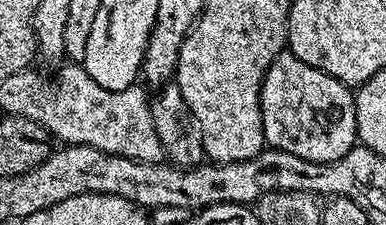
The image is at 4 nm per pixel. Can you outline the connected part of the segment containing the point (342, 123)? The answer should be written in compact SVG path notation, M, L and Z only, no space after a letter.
M283 52L275 58L262 81L260 104L267 147L313 162L335 162L358 142L351 87L304 64L295 54Z

